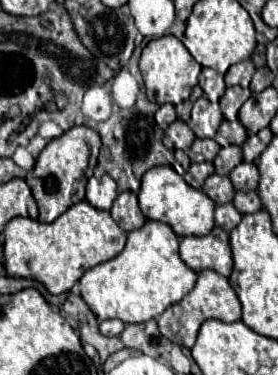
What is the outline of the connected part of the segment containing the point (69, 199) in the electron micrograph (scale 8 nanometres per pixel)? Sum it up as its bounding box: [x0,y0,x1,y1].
[27,126,91,222]

